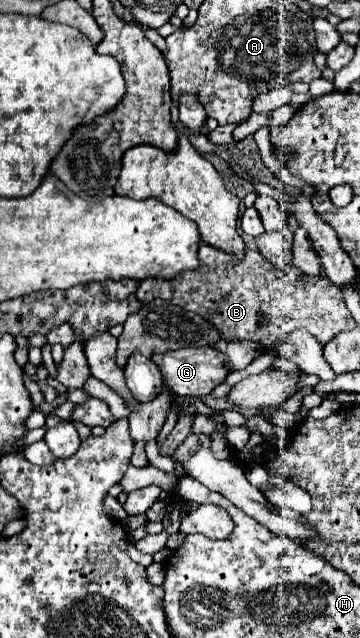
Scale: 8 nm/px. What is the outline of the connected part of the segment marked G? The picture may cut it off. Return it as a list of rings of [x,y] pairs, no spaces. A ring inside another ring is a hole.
[[[189,347],[167,351],[163,355],[155,355],[153,363],[159,367],[165,385],[181,397],[203,397],[211,393],[217,385],[221,385],[231,373],[227,371],[227,359],[223,359],[223,355],[219,355],[219,351],[215,351],[213,347]]]

